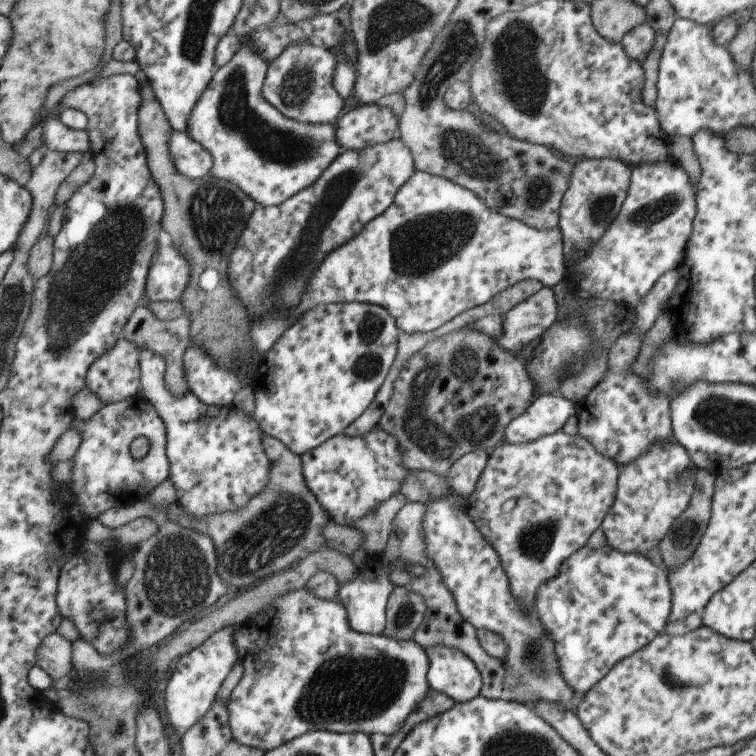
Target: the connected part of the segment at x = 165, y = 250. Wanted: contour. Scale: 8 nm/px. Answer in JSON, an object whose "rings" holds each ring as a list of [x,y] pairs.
{"rings":[[[172,245],[160,247],[158,260],[147,274],[143,302],[178,302],[190,276],[188,261]]]}

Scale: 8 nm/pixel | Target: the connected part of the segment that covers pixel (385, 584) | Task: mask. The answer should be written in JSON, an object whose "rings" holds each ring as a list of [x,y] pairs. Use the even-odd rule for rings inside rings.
{"rings":[[[366,552],[366,560],[357,577],[352,580],[338,583],[337,598],[343,604],[347,612],[350,626],[359,633],[369,635],[382,635],[384,628],[384,608],[395,585],[387,574],[391,570],[391,564],[383,559],[382,553],[370,554]]]}

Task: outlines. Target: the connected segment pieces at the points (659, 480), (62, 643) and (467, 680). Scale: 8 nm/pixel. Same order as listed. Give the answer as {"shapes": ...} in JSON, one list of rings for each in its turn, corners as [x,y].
{"shapes":[[[[674,436],[668,443],[656,443],[639,456],[633,463],[620,467],[614,504],[602,521],[601,527],[607,538],[607,544],[625,553],[644,554],[654,548],[666,536],[672,523],[686,510],[694,492],[697,466],[692,462],[688,451],[678,443]]],[[[59,632],[46,636],[36,654],[36,665],[52,680],[64,678],[73,668],[74,641],[66,640]]],[[[448,647],[424,648],[429,656],[427,679],[430,687],[442,695],[449,696],[455,703],[465,703],[480,695],[483,680],[470,657]]]]}

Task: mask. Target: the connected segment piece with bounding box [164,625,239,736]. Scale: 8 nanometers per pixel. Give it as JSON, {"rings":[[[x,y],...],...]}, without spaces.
{"rings":[[[228,625],[218,629],[201,645],[178,658],[178,666],[168,681],[168,688],[166,688],[164,696],[166,696],[166,708],[168,708],[170,723],[181,736],[209,711],[217,698],[221,684],[239,660],[233,626]]]}

